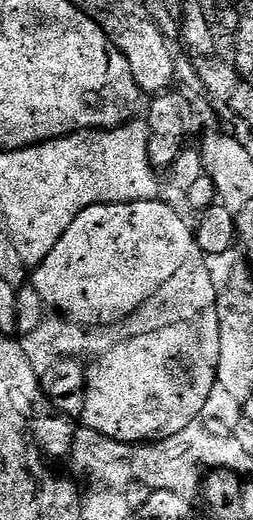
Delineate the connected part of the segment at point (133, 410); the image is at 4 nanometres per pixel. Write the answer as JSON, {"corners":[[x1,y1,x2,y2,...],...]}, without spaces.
{"corners":[[141,203,136,207,125,207,120,211,110,212,113,213,110,217,105,217,86,229,78,228,66,233,65,238,51,251,51,255,42,265,38,265,32,274,33,289,37,292,38,303,41,304,41,318,34,323,33,330,25,337,25,358,31,363,43,392,64,416,72,419,78,426,113,441,153,443,158,439,176,438,173,437,176,433,183,432,197,416,200,418,204,414,205,404,209,397,213,396,213,388,217,383,217,368,221,365,218,282,213,282,213,273,209,270,210,262,199,247,194,226,189,226,171,206,161,204]]}

